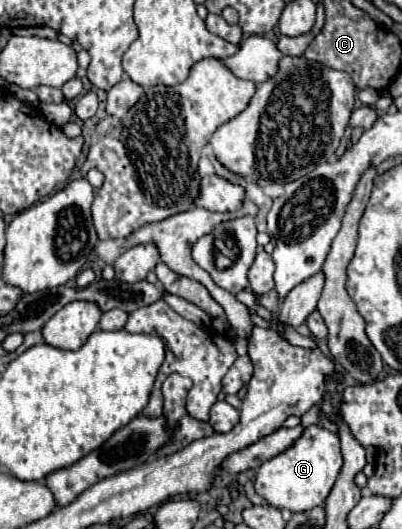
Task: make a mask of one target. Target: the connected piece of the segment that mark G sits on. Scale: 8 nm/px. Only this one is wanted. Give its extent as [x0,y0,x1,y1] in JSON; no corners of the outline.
[256,426,342,512]

